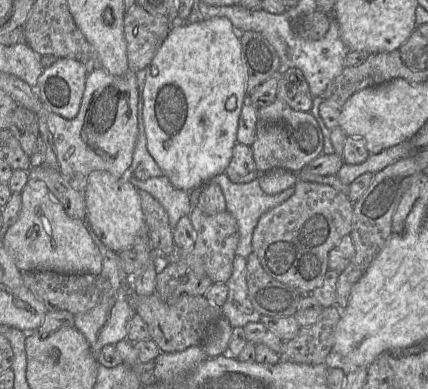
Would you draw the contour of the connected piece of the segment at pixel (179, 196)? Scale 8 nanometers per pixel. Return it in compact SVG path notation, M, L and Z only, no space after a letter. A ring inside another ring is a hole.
M166 176L150 177L145 181L137 180L135 177L128 180L138 190L151 194L163 206L172 229L176 227L180 218L190 215L189 192L174 187Z

